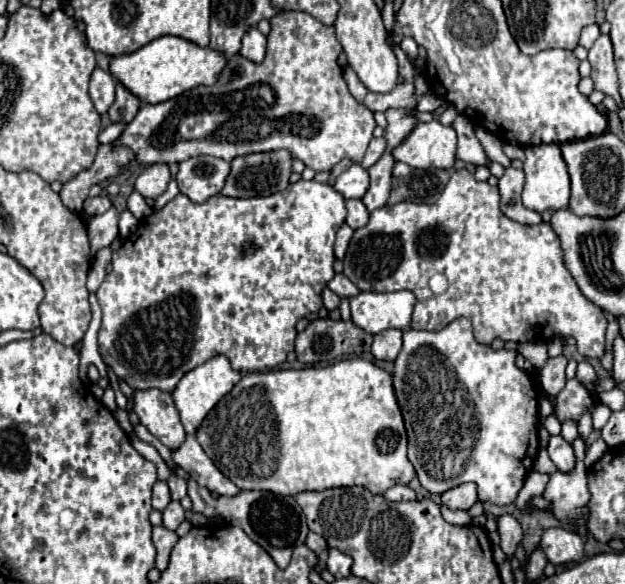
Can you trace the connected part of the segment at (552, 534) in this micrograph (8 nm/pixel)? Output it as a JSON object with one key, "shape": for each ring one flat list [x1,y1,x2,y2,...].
{"shape":[[554,527,542,535,540,547,552,565,578,563,584,559,584,539,570,529]]}

